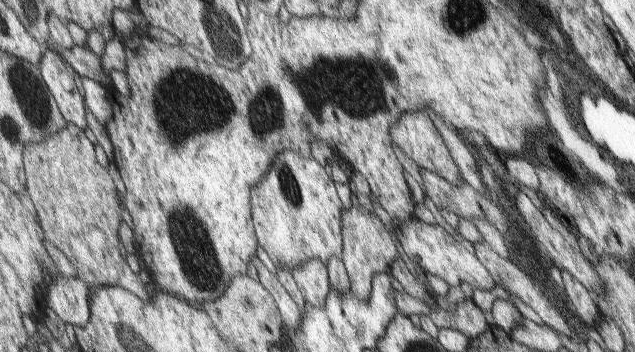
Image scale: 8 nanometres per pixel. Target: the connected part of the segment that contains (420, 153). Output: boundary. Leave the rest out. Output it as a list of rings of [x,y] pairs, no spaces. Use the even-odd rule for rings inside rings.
[[[424,110],[401,115],[397,124],[391,129],[391,139],[399,144],[404,154],[409,156],[420,169],[429,170],[453,185],[462,181],[461,174],[449,155],[444,141],[440,138],[438,131],[434,128]]]

